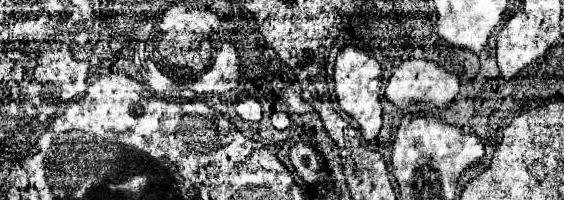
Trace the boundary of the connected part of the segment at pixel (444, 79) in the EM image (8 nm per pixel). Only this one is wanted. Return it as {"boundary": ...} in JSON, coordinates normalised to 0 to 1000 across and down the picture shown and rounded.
{"boundary":[[[723,300],[716,310],[688,400],[684,430],[684,490],[702,530],[702,540],[723,540],[723,520],[759,520],[766,540],[777,550],[791,550],[812,480],[812,390],[791,350],[784,350],[780,330],[773,330],[770,310],[755,310],[755,300]]]}

